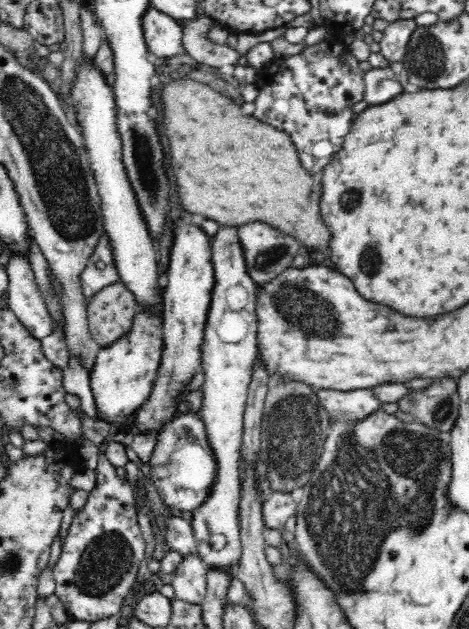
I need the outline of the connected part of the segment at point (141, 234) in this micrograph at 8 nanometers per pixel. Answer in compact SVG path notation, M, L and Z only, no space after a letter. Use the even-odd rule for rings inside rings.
M82 64L78 79L72 93L73 104L79 103L81 112L81 135L85 139L85 146L92 162L99 194L103 203L105 232L110 236L110 243L114 250L115 262L120 279L128 289L136 295L137 303L154 304L157 301L158 270L156 270L156 251L152 240L148 236L146 224L140 216L134 192L124 176L124 166L120 160L120 136L116 132L116 106L110 85L105 77L94 68L93 64Z

